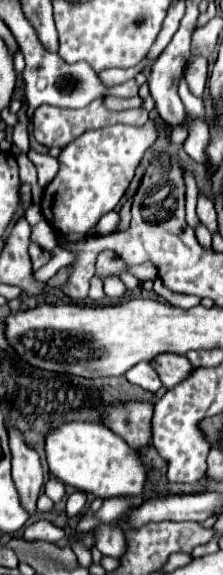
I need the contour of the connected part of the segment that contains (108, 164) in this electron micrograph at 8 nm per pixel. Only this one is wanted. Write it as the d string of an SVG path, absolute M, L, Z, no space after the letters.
M155 121L145 125L111 125L87 131L71 141L59 155L59 171L43 191L43 215L61 233L87 235L101 215L115 209L123 197L145 151L155 145L159 129Z

